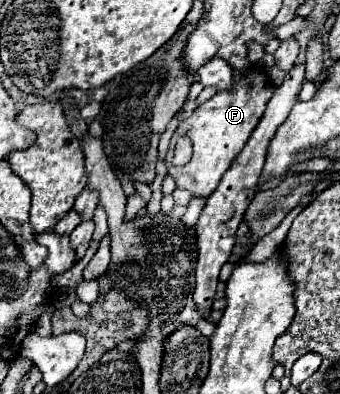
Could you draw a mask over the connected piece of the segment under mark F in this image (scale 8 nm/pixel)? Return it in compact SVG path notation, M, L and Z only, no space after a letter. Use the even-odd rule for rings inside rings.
M257 65L247 77L237 81L233 91L221 91L221 93L213 95L199 109L195 109L195 113L189 119L185 119L177 127L177 131L173 133L165 163L167 163L169 175L175 179L179 189L187 189L187 191L191 191L193 197L205 197L205 199L217 189L217 183L221 181L223 173L229 169L233 159L241 153L249 135L257 127L257 123L265 111L265 105L269 101L269 95L273 95L273 83L269 81L267 71L261 65ZM183 135L187 135L193 143L193 157L187 165L175 167L173 165L173 147L175 147L177 139Z

